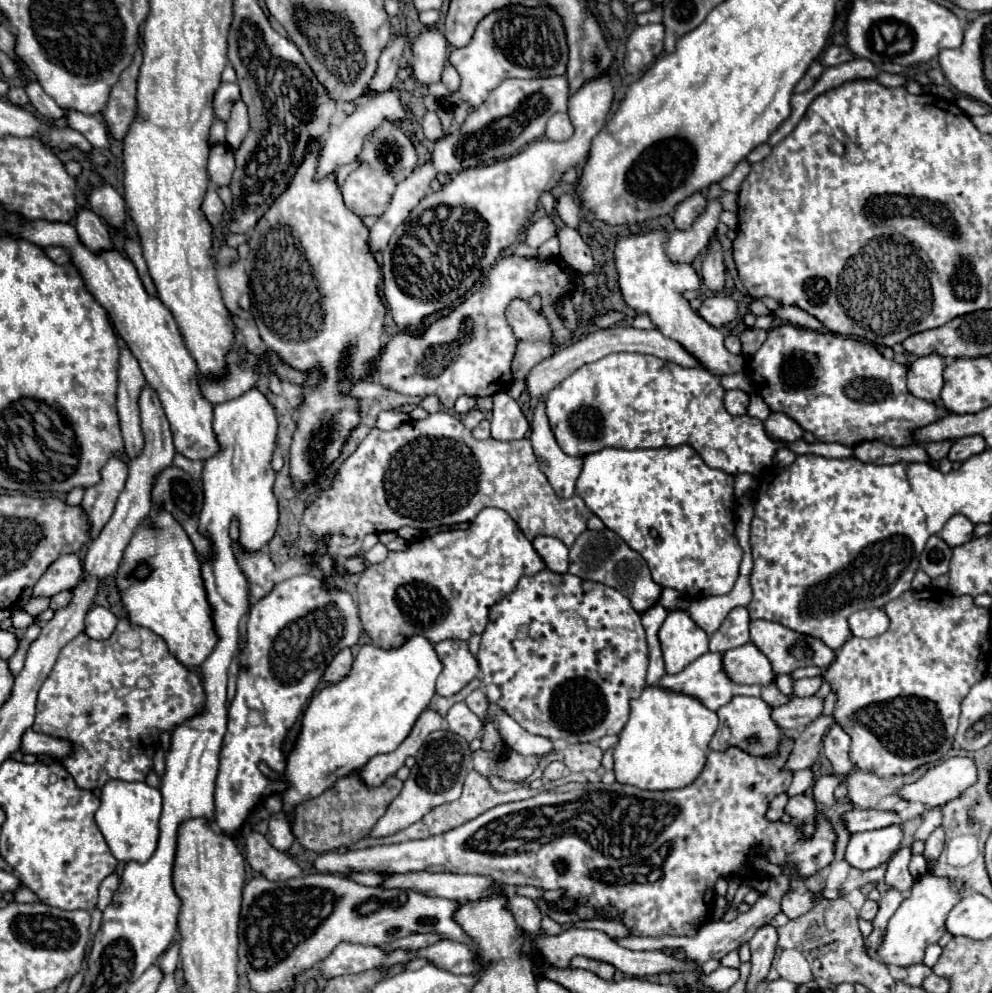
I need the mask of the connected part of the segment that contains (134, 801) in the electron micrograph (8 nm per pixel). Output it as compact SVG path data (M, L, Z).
M110 779L102 787L100 809L94 819L100 827L112 855L118 861L138 861L144 863L152 857L158 843L158 819L162 813L162 795L158 789L146 785L144 781L120 781Z

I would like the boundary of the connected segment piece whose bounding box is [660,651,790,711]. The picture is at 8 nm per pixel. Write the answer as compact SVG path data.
M704 653L702 657L698 657L696 661L692 661L688 667L684 667L680 673L676 675L664 675L660 679L660 687L666 687L666 689L672 689L672 691L680 691L680 693L686 693L686 695L692 695L696 699L700 699L708 709L716 711L720 709L722 705L726 705L732 697L736 695L754 695L754 697L762 697L766 703L770 703L772 707L780 707L780 705L786 705L790 701L788 695L784 695L778 687L776 687L776 679L768 685L738 685L734 683L726 673L724 673L724 667L722 667L722 653Z

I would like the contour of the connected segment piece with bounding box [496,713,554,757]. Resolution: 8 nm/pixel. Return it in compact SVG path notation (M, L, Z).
M498 713L496 721L498 721L498 731L500 731L502 739L506 741L506 745L520 755L538 755L540 757L540 755L548 755L554 749L550 739L524 731L506 713Z

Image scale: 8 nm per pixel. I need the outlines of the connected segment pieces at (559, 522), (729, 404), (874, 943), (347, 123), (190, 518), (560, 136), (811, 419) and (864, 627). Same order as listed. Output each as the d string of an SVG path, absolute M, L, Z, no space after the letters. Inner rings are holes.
M438 411L422 421L406 421L392 431L374 429L366 441L352 453L340 467L338 477L330 491L324 491L318 501L306 507L302 523L314 531L320 539L326 539L326 549L338 557L350 557L360 553L362 541L370 533L398 531L404 525L416 529L434 529L442 525L456 525L472 521L484 507L498 507L506 511L532 541L536 535L558 537L564 545L572 547L576 537L586 531L586 523L592 511L584 505L578 495L562 499L550 487L546 475L540 471L538 461L530 449L528 439L520 441L478 441L462 421L450 413Z
M726 391L724 405L730 415L744 415L750 403L750 395L744 391Z
M890 887L890 889L884 893L884 897L878 901L878 905L880 905L880 911L878 911L876 919L872 921L872 925L874 925L874 931L872 931L872 935L868 937L868 941L870 941L868 953L870 953L872 957L876 957L876 949L878 949L880 941L882 941L882 937L884 937L886 925L888 925L890 917L894 915L894 911L898 909L898 905L902 903L902 899L904 899L904 895L902 895L900 891L896 891L896 889L892 889L892 887Z
M390 89L386 93L378 93L374 95L372 99L360 103L356 107L356 111L352 115L348 115L340 125L336 127L330 127L330 131L326 133L326 137L322 139L322 151L320 151L320 157L318 157L318 165L316 165L316 173L314 173L314 181L322 181L324 177L332 175L338 171L340 165L346 165L346 163L352 163L360 149L362 149L362 143L364 143L364 137L376 129L384 119L390 119L390 121L402 121L406 115L406 109L400 101L400 93L398 89Z
M164 469L156 479L152 499L154 505L170 511L174 519L184 527L192 545L196 547L196 553L200 553L200 557L208 557L210 541L198 531L198 515L204 495L192 477L182 469Z
M554 113L550 119L548 119L548 125L546 125L546 137L550 141L566 141L570 139L574 133L574 127L570 123L570 117L568 113Z
M780 325L770 329L764 345L750 357L748 373L752 381L760 381L760 397L772 411L786 413L818 441L836 441L848 447L862 441L882 441L896 447L916 445L916 439L912 437L916 429L936 423L940 417L948 415L948 409L914 397L906 389L908 367L884 359L870 343L860 343L858 339L834 333L808 331L796 325Z
M860 609L848 619L852 635L856 637L878 637L888 629L888 615L884 609Z

